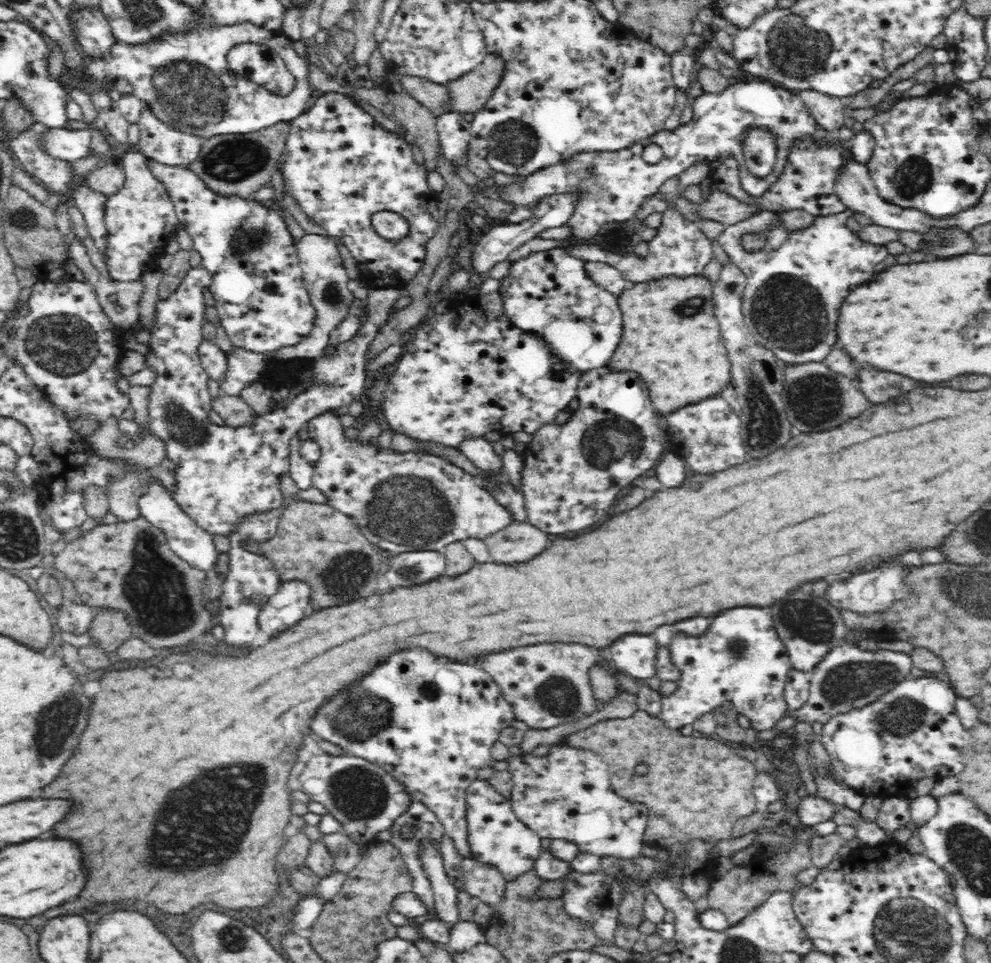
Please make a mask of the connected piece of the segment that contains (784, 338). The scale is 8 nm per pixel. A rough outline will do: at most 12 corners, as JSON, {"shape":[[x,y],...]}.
{"shape":[[766,209],[718,238],[745,324],[784,365],[825,361],[844,298],[888,256],[851,211]]}

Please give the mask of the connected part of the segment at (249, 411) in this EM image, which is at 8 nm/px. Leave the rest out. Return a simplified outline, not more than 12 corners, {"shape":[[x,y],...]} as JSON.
{"shape":[[239,395],[211,402],[224,426],[254,428],[259,413]]}

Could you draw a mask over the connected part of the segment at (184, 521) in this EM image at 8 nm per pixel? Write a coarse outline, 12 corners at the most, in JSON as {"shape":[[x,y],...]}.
{"shape":[[154,484],[140,512],[176,556],[207,571],[213,535]]}

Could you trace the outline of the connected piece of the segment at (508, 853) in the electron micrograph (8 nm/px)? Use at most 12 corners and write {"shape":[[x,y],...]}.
{"shape":[[488,780],[468,788],[473,858],[507,880],[532,869],[542,837]]}

